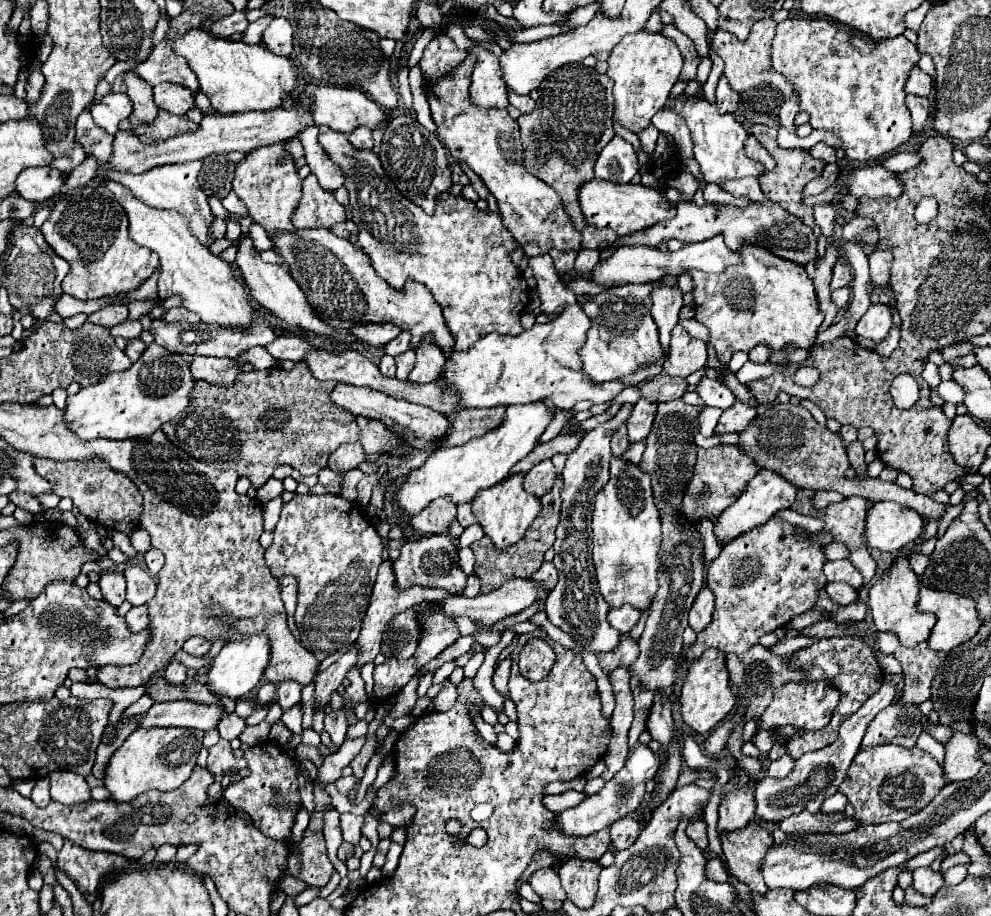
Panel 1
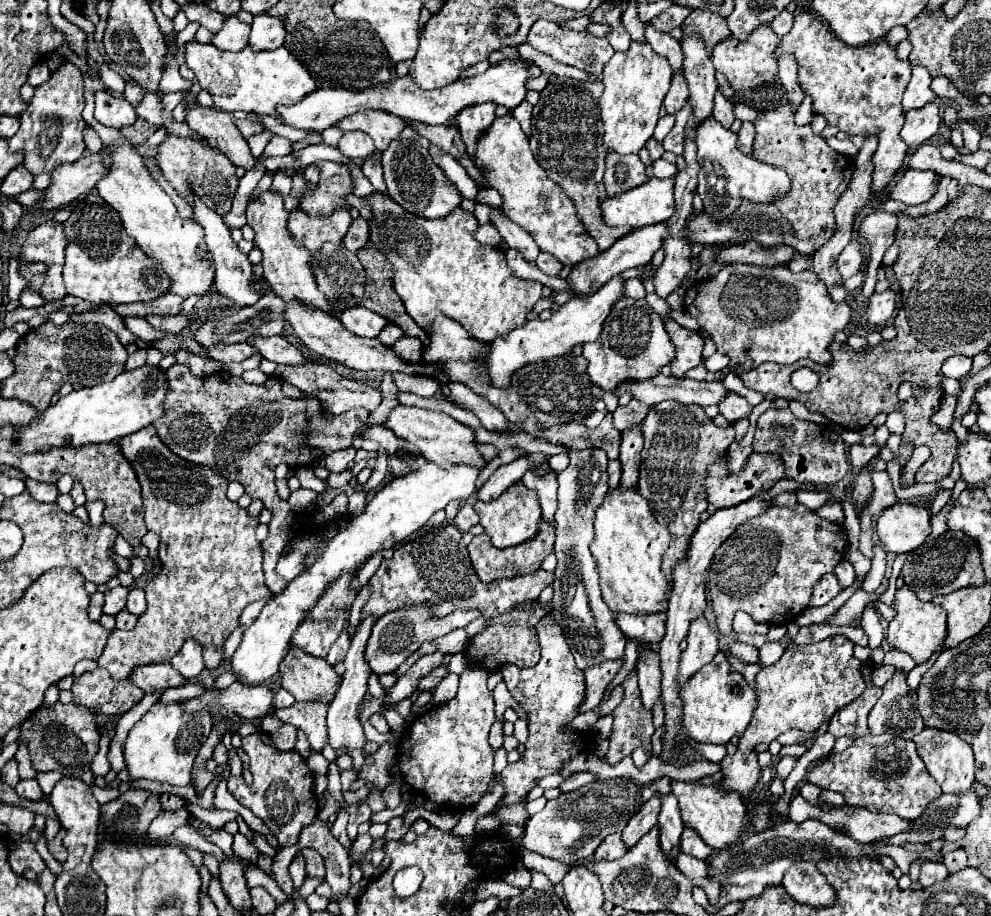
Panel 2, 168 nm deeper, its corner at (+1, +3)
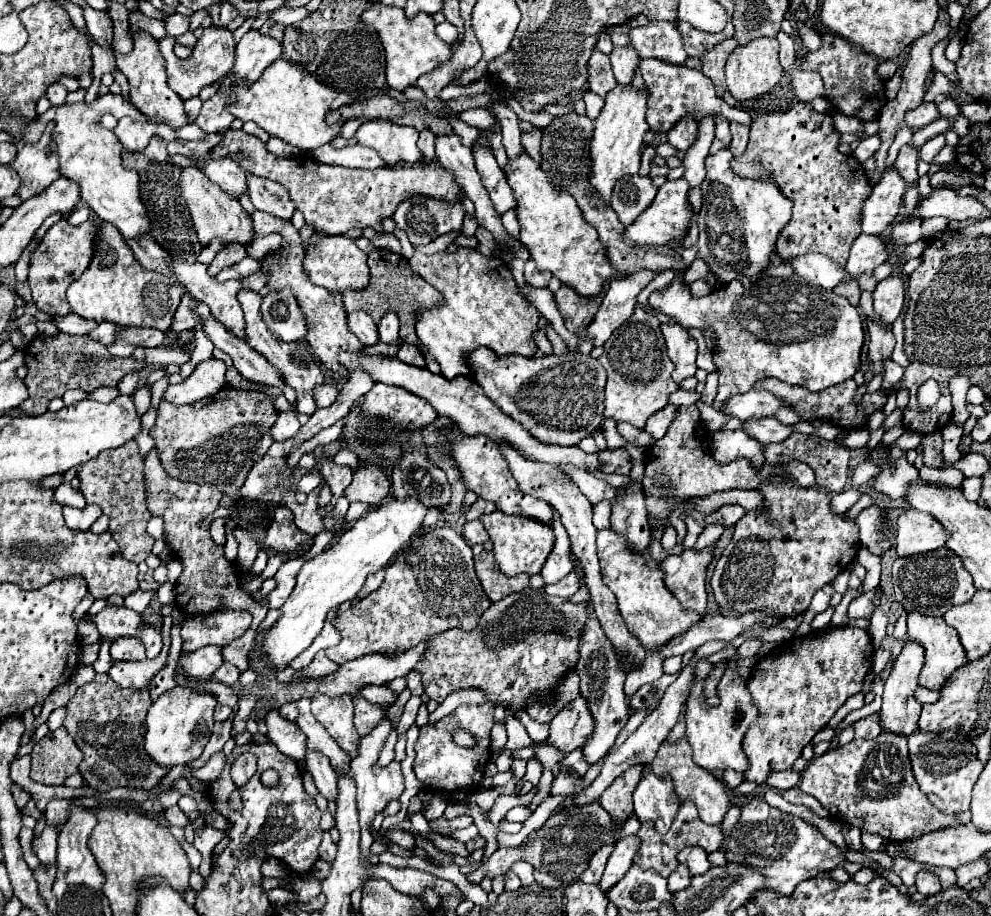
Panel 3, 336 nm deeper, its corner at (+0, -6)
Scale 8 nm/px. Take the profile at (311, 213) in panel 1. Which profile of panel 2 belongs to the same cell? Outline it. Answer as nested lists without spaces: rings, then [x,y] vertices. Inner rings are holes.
[[[297,208],[289,218],[289,232],[307,250],[317,252],[323,242],[339,244],[349,230],[349,224],[349,210],[337,210],[337,214],[331,214],[329,218],[309,218],[309,214],[301,214]]]

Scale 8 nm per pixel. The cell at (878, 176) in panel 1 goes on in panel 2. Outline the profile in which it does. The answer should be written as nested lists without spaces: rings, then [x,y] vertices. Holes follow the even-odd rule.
[[[905,170],[901,180],[893,184],[887,192],[891,200],[899,200],[907,206],[915,206],[927,202],[937,192],[937,176],[935,172],[927,170]]]

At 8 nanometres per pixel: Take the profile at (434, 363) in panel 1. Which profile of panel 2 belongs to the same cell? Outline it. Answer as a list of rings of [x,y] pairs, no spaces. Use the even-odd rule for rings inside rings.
[[[395,372],[393,374],[395,378],[395,384],[401,392],[413,392],[413,394],[419,394],[419,396],[433,396],[439,388],[439,382],[437,380],[431,380],[431,378],[425,378],[425,374],[399,374]]]

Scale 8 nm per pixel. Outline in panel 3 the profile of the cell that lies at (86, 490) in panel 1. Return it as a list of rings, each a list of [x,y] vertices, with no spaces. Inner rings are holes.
[[[136,441],[124,443],[122,447],[114,449],[114,451],[102,451],[102,455],[98,455],[98,459],[92,459],[90,463],[82,463],[80,465],[80,491],[84,493],[88,503],[96,503],[102,507],[104,515],[110,517],[110,535],[118,541],[120,551],[124,555],[124,559],[134,561],[134,563],[142,563],[150,553],[152,553],[152,545],[154,539],[148,535],[146,531],[146,523],[150,521],[150,511],[146,507],[146,479],[144,479],[144,461],[138,453],[138,445]]]

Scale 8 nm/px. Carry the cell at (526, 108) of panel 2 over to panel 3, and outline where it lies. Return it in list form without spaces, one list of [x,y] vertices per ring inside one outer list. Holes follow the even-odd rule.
[[[530,131],[530,133],[522,135],[522,145],[524,145],[526,153],[534,161],[540,161],[540,141],[542,141],[542,133],[540,131]]]

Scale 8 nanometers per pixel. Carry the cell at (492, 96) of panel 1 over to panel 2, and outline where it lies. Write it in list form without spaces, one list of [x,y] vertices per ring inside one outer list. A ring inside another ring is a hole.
[[[483,102],[481,106],[469,106],[469,110],[461,110],[461,114],[457,114],[461,138],[471,158],[473,158],[473,142],[481,132],[485,132],[491,126],[495,118],[495,110],[497,106],[493,106],[493,102]]]

